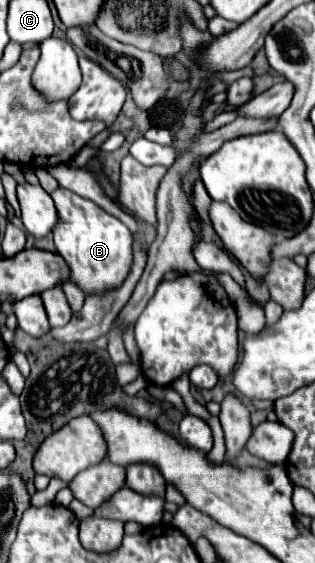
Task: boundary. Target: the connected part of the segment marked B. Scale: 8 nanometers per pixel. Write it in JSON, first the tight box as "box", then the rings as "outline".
{"box":[51,188,133,294],"outline":[[[57,188],[51,192],[51,198],[59,214],[59,222],[53,228],[53,240],[57,252],[71,268],[71,282],[85,294],[117,288],[117,284],[121,284],[121,280],[129,274],[129,264],[133,262],[131,230],[115,216],[109,216],[95,202],[81,198],[71,190]]]}

